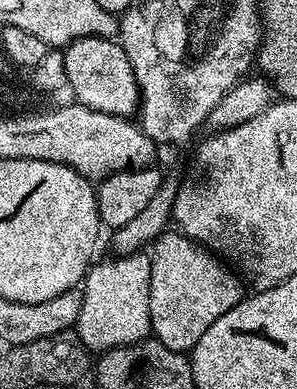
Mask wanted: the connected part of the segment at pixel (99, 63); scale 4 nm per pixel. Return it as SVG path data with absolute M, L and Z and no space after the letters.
M85 36L74 40L62 52L62 65L68 74L68 82L77 103L113 116L130 118L137 113L140 97L136 74L117 39L109 36Z

